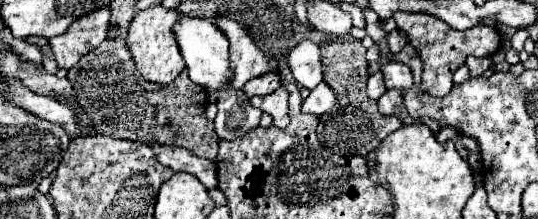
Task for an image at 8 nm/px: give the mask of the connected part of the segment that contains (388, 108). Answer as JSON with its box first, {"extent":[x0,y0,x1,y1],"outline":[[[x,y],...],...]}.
{"extent":[378,90,412,124],"outline":[[[386,90],[380,98],[378,98],[378,110],[380,114],[392,114],[396,118],[400,118],[404,124],[410,124],[412,118],[404,106],[404,98],[398,90]]]}

